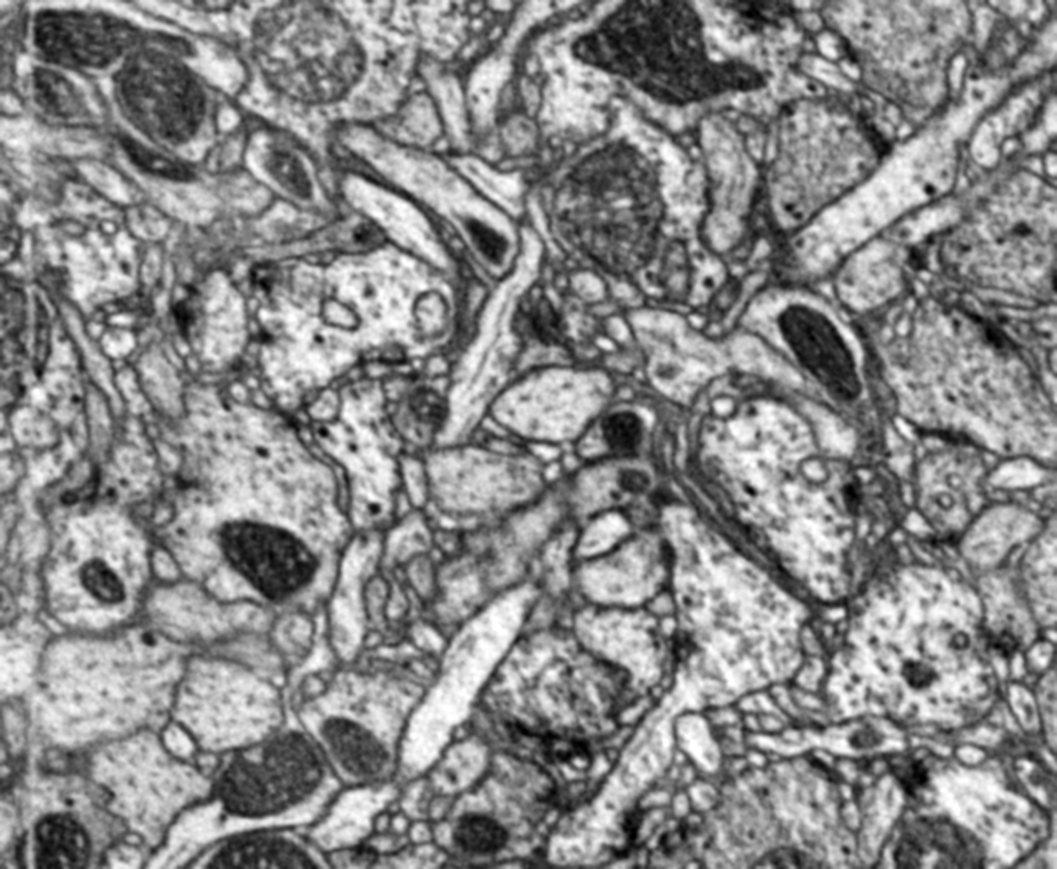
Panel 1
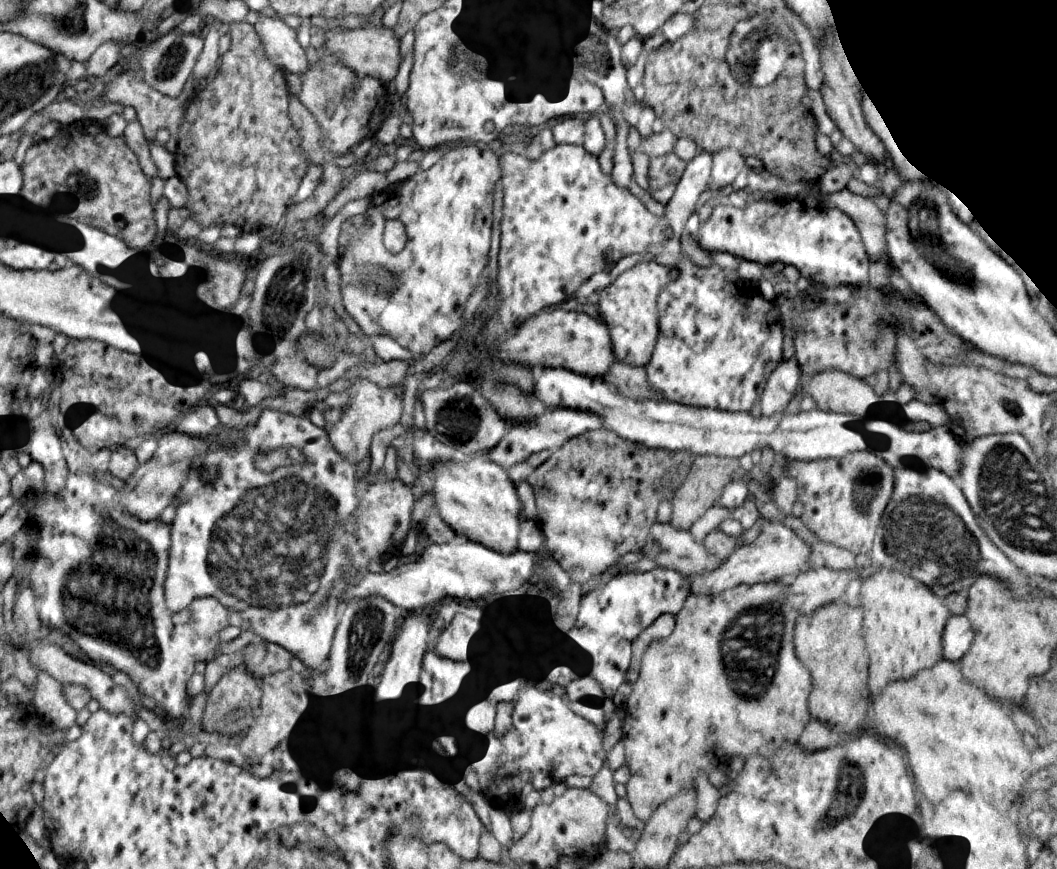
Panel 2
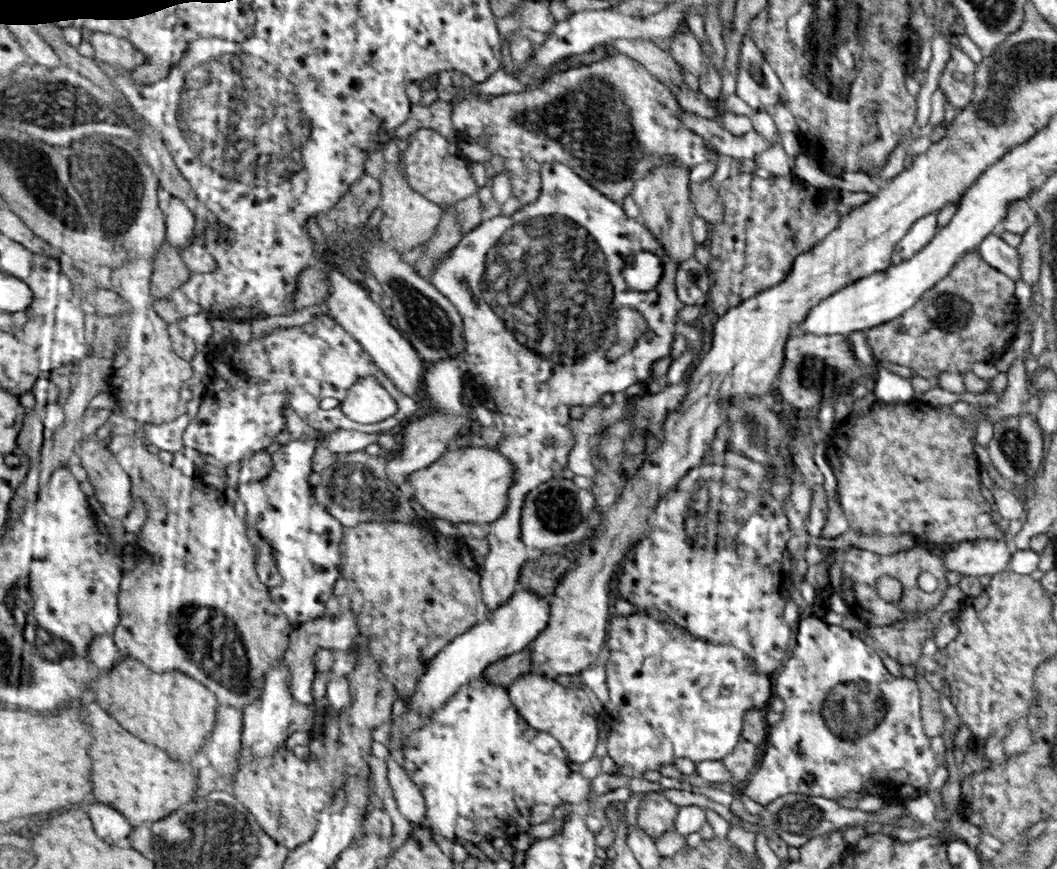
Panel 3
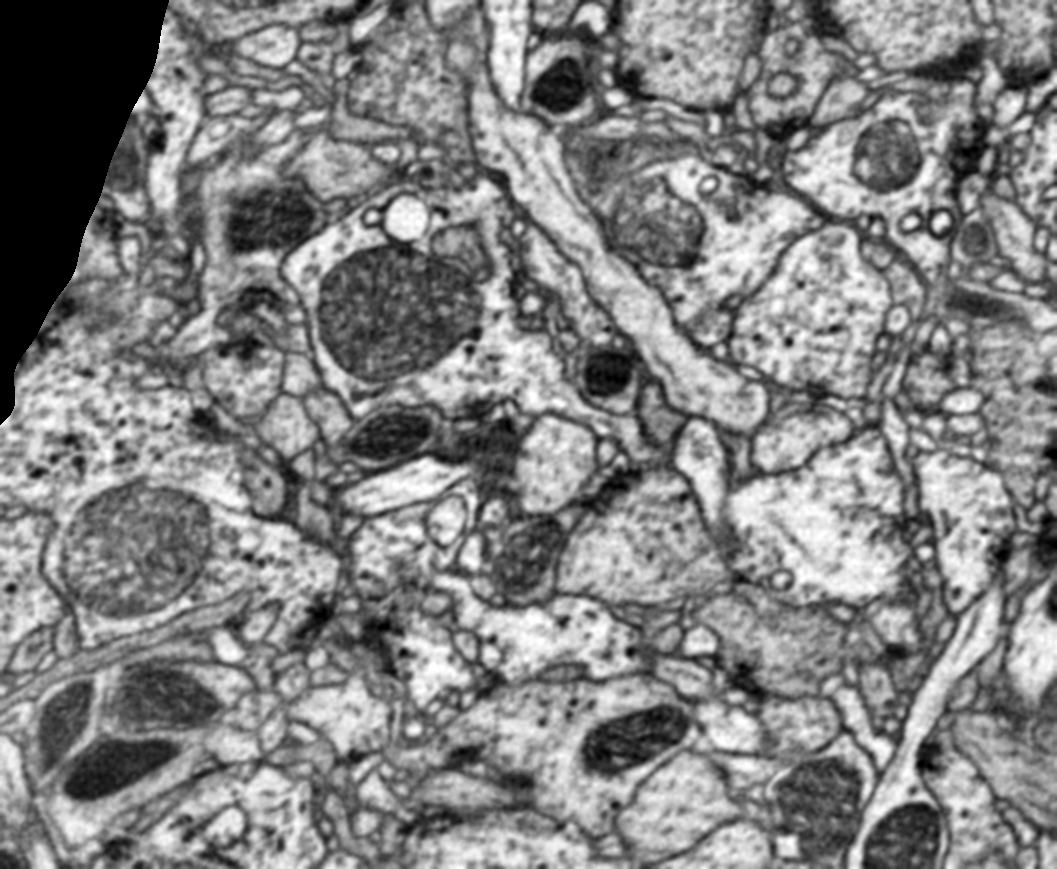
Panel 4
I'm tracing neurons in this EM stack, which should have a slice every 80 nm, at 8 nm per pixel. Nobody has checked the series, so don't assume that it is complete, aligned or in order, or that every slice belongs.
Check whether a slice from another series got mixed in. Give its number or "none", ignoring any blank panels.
none

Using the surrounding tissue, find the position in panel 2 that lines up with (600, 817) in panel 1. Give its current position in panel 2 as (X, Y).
(800, 242)

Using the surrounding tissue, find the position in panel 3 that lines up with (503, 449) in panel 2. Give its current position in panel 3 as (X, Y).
(508, 532)

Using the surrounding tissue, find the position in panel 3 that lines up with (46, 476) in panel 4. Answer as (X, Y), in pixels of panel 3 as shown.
(284, 11)

